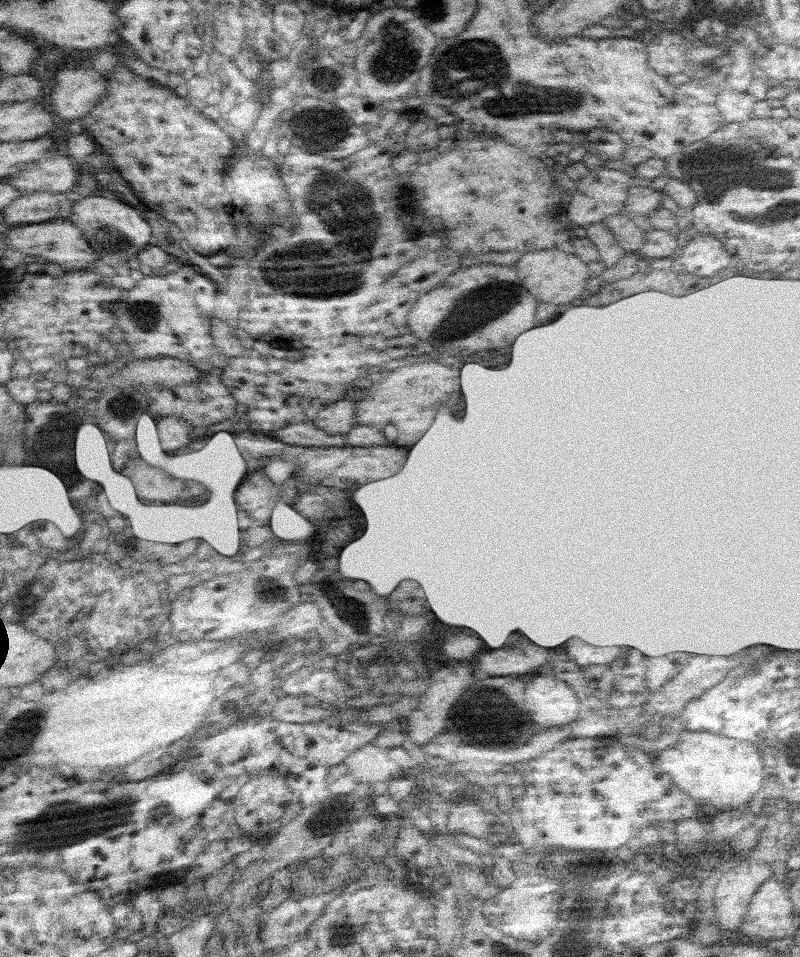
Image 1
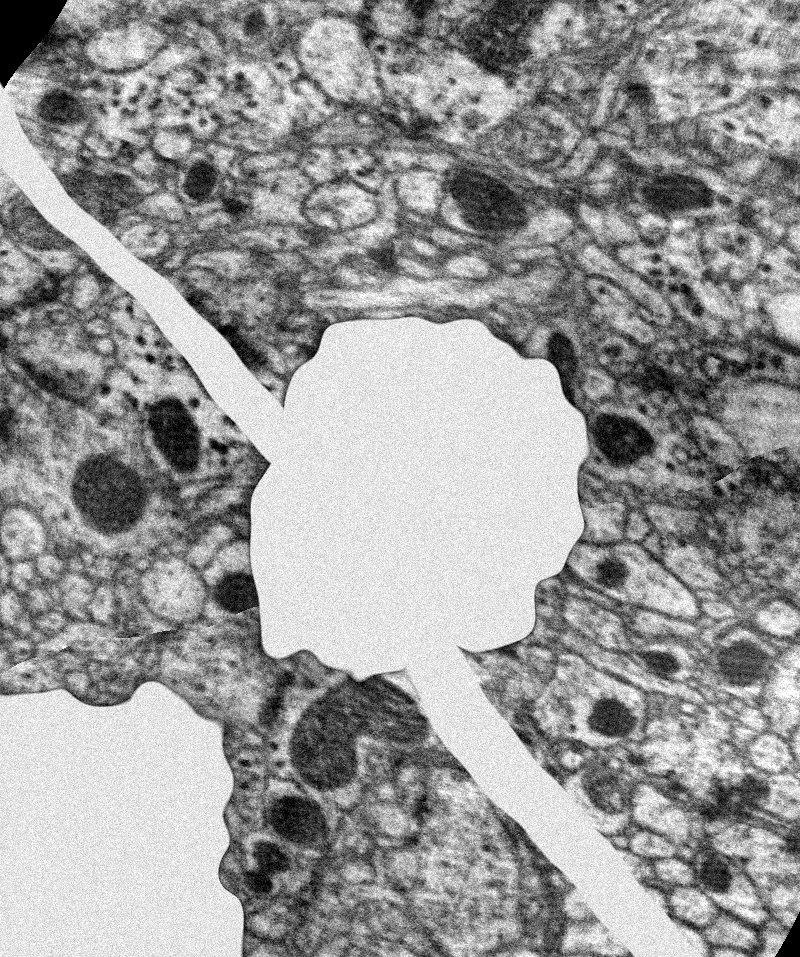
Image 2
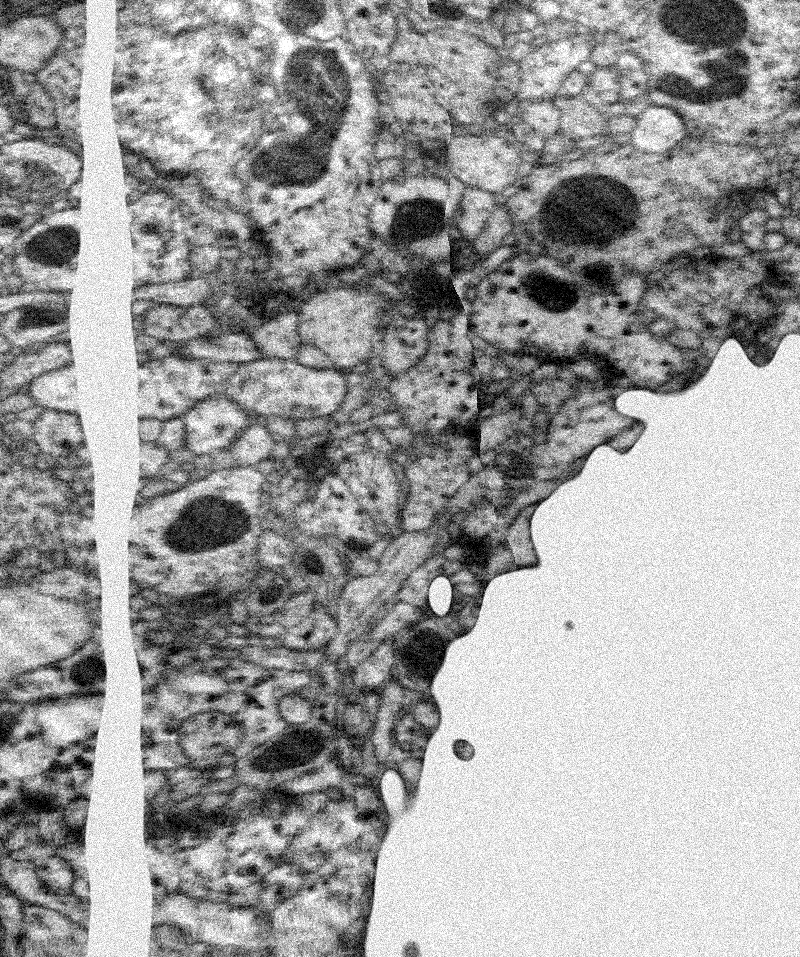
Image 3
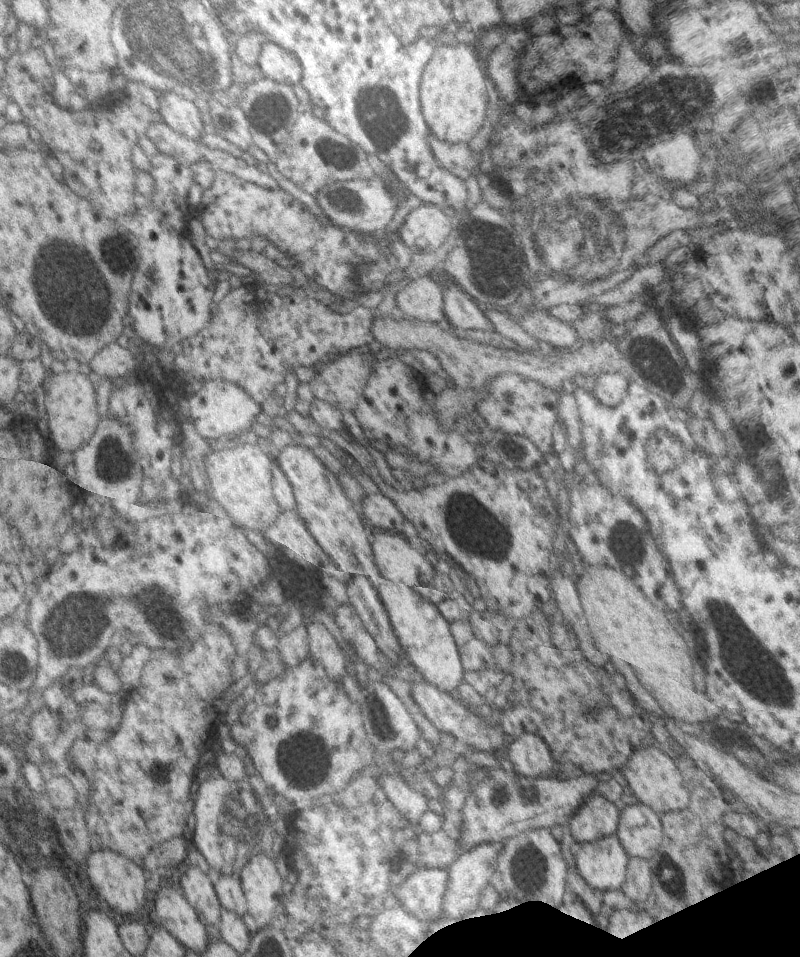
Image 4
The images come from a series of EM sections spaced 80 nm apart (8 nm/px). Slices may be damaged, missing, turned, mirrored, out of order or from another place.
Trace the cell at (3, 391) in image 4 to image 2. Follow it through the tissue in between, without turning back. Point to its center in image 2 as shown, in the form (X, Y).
(101, 606)

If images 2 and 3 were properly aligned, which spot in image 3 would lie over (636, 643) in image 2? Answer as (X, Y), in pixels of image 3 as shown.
(64, 324)

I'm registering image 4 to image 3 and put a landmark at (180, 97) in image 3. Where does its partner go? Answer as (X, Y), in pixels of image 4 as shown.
(133, 748)

